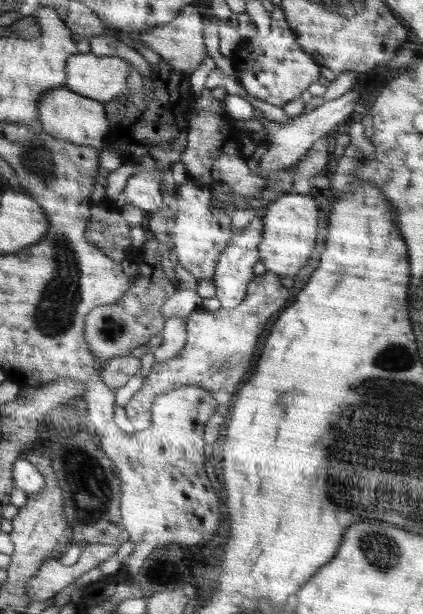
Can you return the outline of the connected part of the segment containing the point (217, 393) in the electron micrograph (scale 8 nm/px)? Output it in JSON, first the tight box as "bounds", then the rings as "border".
{"bounds":[125,271,288,432],"border":[[[270,271],[255,275],[238,306],[220,307],[216,311],[198,308],[187,316],[187,341],[184,348],[172,360],[152,365],[146,381],[125,405],[127,418],[136,432],[150,428],[151,406],[158,395],[184,385],[199,386],[206,389],[218,404],[230,404],[238,385],[243,385],[240,380],[244,380],[250,372],[250,362],[259,344],[258,337],[265,332],[268,320],[284,306],[288,298],[288,289],[284,288],[280,279],[280,276]]]}

